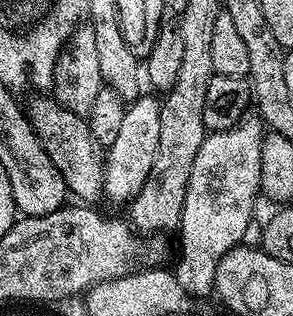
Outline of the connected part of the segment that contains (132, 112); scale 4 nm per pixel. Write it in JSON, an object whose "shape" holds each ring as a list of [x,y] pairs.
{"shape":[[[140,94],[125,107],[125,119],[117,129],[117,138],[106,145],[103,162],[103,200],[111,204],[130,205],[131,199],[145,186],[149,170],[153,170],[153,161],[157,158],[157,142],[161,142],[160,97],[155,94]]]}

